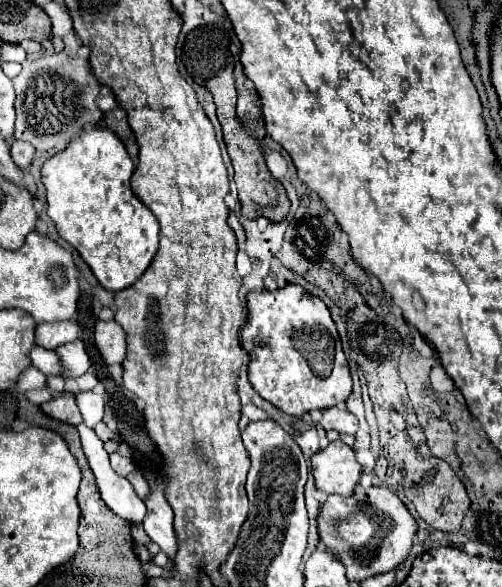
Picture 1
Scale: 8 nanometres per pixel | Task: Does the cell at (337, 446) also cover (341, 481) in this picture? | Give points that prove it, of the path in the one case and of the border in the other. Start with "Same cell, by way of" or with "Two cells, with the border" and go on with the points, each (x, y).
Same cell, by way of (331, 464)

